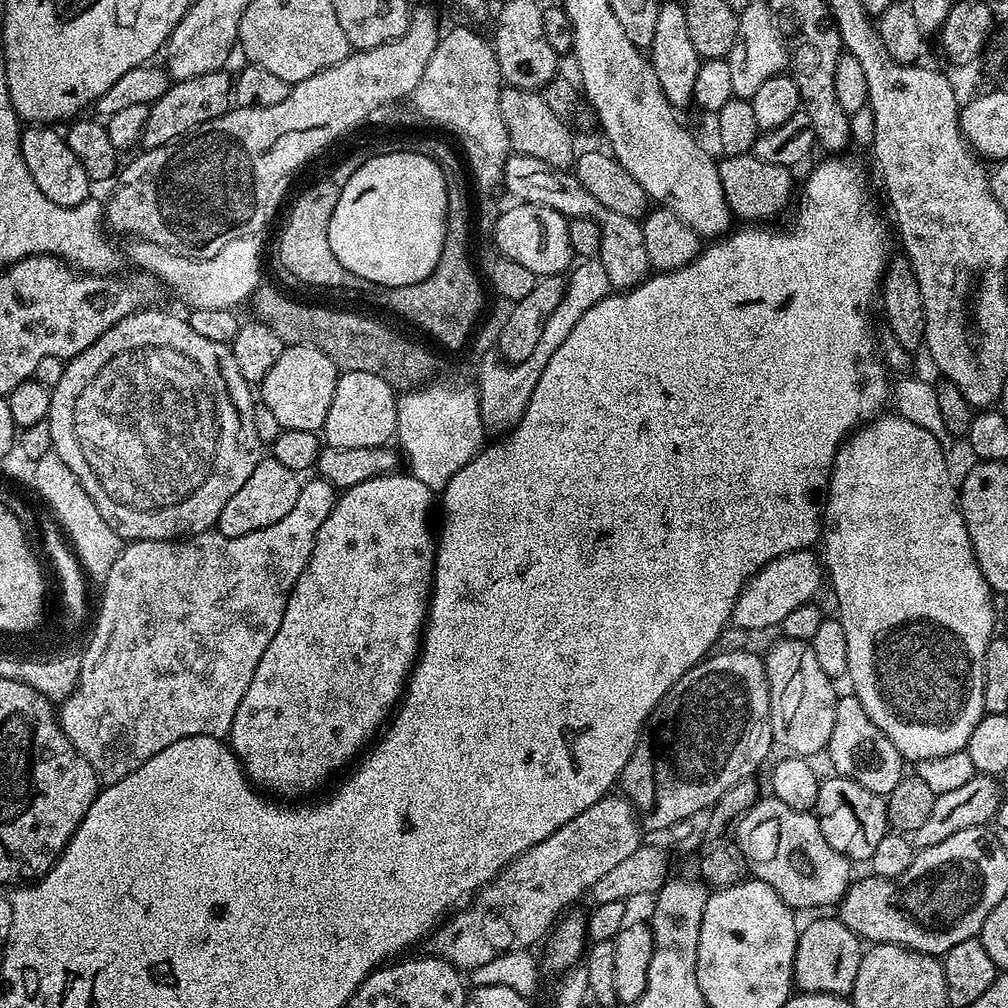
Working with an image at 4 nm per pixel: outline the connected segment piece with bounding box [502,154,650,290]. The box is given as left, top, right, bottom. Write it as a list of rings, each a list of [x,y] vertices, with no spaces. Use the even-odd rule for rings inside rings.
[[[512,154],[505,164],[503,191],[508,191],[513,201],[522,204],[547,204],[554,206],[569,218],[590,218],[600,227],[602,246],[598,259],[609,275],[611,287],[616,290],[635,288],[650,275],[650,265],[646,258],[646,242],[642,238],[641,221],[626,218],[626,214],[614,214],[606,210],[582,182],[571,171],[552,168],[538,158]]]

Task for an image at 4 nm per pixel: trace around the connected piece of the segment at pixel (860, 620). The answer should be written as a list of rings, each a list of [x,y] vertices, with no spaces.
[[[881,414],[875,420],[856,429],[836,451],[832,463],[832,476],[828,480],[826,499],[822,504],[822,563],[827,575],[832,580],[832,588],[836,591],[836,604],[840,607],[838,619],[846,634],[846,650],[848,651],[847,679],[852,680],[851,691],[862,702],[862,710],[870,714],[870,722],[894,742],[894,746],[908,762],[919,762],[930,758],[942,758],[946,754],[954,754],[967,749],[970,734],[974,734],[974,726],[986,714],[984,711],[984,659],[986,646],[994,639],[992,632],[996,628],[996,608],[992,605],[994,593],[986,582],[982,570],[976,561],[976,555],[970,542],[970,534],[966,530],[966,522],[960,513],[958,484],[952,481],[952,472],[948,469],[948,460],[944,457],[945,445],[930,434],[930,430],[922,430],[906,417],[899,414]]]

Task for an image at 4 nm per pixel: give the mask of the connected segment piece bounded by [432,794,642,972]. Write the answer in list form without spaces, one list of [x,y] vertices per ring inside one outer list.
[[[620,794],[604,796],[594,802],[590,810],[582,810],[578,818],[570,818],[566,826],[554,830],[550,838],[538,842],[530,850],[516,856],[487,887],[480,889],[468,905],[455,911],[433,933],[435,955],[448,960],[461,971],[471,972],[500,953],[533,947],[532,944],[549,933],[555,920],[567,909],[565,907],[568,904],[578,899],[583,891],[589,891],[603,874],[608,874],[615,866],[620,865],[623,859],[630,858],[634,850],[640,848],[640,832],[642,833],[642,825],[632,801]]]

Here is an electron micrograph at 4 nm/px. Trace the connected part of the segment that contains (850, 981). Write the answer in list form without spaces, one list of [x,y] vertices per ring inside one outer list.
[[[839,918],[832,920],[812,920],[799,929],[796,937],[796,953],[794,954],[794,970],[792,978],[800,992],[821,992],[831,996],[847,997],[854,986],[854,978],[858,978],[858,966],[862,955],[861,937],[842,923]]]

